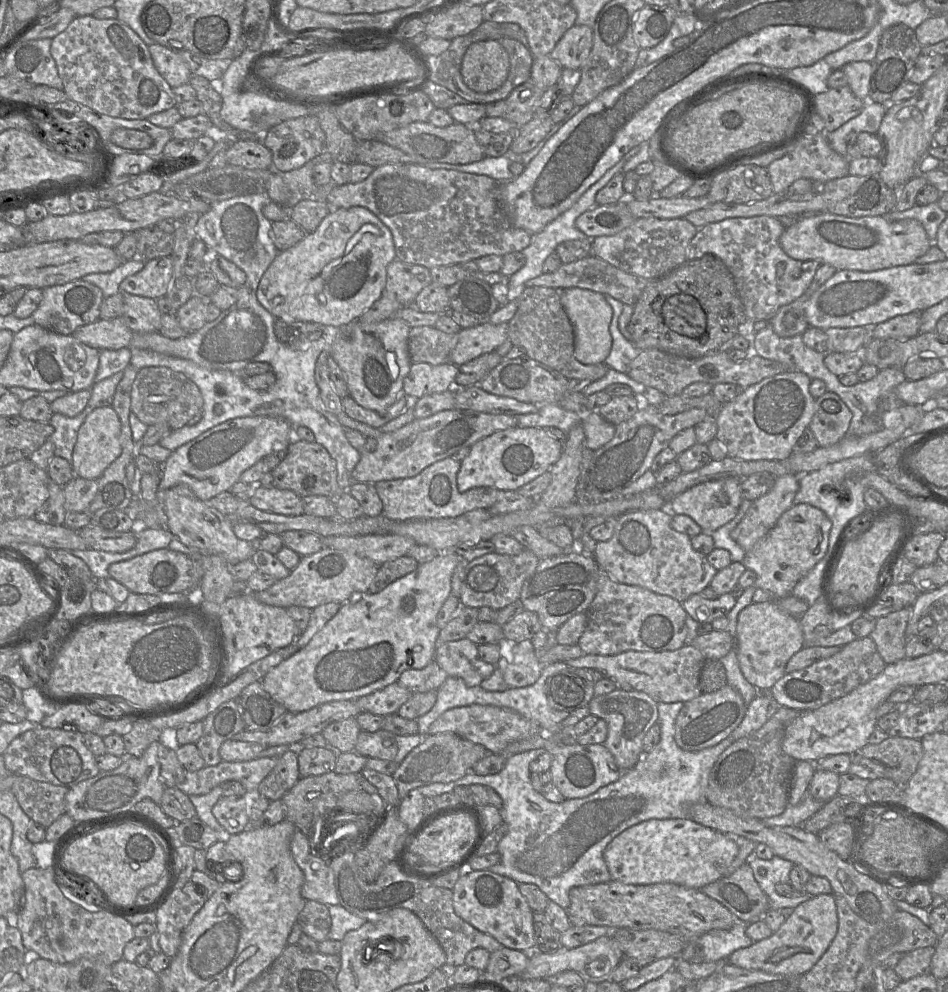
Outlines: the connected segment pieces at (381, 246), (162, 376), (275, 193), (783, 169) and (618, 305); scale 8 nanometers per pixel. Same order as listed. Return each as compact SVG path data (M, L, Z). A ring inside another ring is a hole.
M364 207L330 211L316 230L306 234L295 246L278 252L263 274L256 292L259 303L275 318L285 322L303 321L325 326L328 330L356 321L384 291L386 270L396 259L391 231Z
M161 366L138 370L131 390L131 411L146 425L168 424L172 430L179 429L202 412L203 407L199 388L183 373Z
M320 155L298 169L272 171L266 189L269 200L289 210L300 201L311 199L314 195L313 168L319 162L322 162Z
M826 132L816 135L806 134L793 149L770 163L767 167L774 193L787 192L791 184L801 178L810 179L813 183L826 183L830 180L849 175L849 161L837 153L829 144Z
M608 294L604 295L604 297L613 310L613 316L609 326L609 331L612 337L612 347L604 364L610 369L627 374L631 362L637 357L641 349L632 345L620 331L619 317L623 310L623 303Z

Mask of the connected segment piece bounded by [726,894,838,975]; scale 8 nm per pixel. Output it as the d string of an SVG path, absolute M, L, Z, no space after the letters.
M820 894L799 904L781 927L766 939L734 951L727 963L747 970L771 974L803 975L823 956L838 930L838 915L833 894Z

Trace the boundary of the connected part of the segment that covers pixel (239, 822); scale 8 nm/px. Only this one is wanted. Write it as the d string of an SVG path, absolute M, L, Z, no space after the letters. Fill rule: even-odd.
M246 795L240 798L221 797L212 808L212 813L219 824L231 835L238 834L246 830L250 826L250 819L247 814L247 797Z

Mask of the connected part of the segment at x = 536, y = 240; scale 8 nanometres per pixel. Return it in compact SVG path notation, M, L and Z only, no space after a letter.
M640 145L633 147L627 154L623 156L623 158L615 164L612 168L610 168L595 184L593 184L580 198L579 200L564 213L559 215L556 219L550 222L545 228L532 235L532 239L530 244L523 249L522 254L525 256L525 264L521 269L519 269L516 273L511 275L508 280L508 301L518 300L520 295L524 291L523 284L535 277L538 277L543 274L543 263L545 259L555 251L556 247L567 240L586 240L588 239L587 235L580 231L576 225L575 221L578 216L582 213L592 209L597 205L596 203L596 194L599 190L601 190L606 184L617 174L622 173L623 167L625 163L631 159L634 155L636 155L640 151Z

